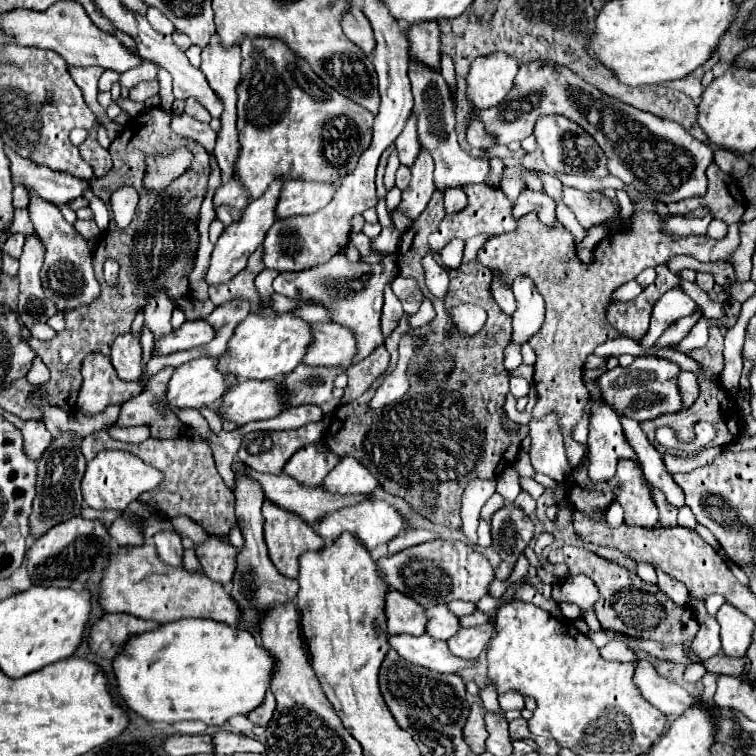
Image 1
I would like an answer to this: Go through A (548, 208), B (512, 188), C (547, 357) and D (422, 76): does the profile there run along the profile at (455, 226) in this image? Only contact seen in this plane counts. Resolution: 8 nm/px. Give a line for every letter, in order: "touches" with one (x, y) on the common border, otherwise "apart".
A: touches (512, 214)
B: touches (506, 197)
C: touches (506, 232)
D: touches (473, 183)

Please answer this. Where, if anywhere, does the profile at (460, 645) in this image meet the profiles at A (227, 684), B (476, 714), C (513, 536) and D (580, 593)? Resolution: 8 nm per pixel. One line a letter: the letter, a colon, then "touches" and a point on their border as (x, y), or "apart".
A: apart
B: apart
C: apart
D: apart

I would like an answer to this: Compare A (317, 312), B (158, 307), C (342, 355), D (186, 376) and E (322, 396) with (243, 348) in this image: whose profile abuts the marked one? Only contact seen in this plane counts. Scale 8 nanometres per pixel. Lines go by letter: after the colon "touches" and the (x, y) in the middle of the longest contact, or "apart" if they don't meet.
A: touches (301, 317)
B: apart
C: touches (311, 345)
D: touches (219, 369)
E: touches (291, 371)

